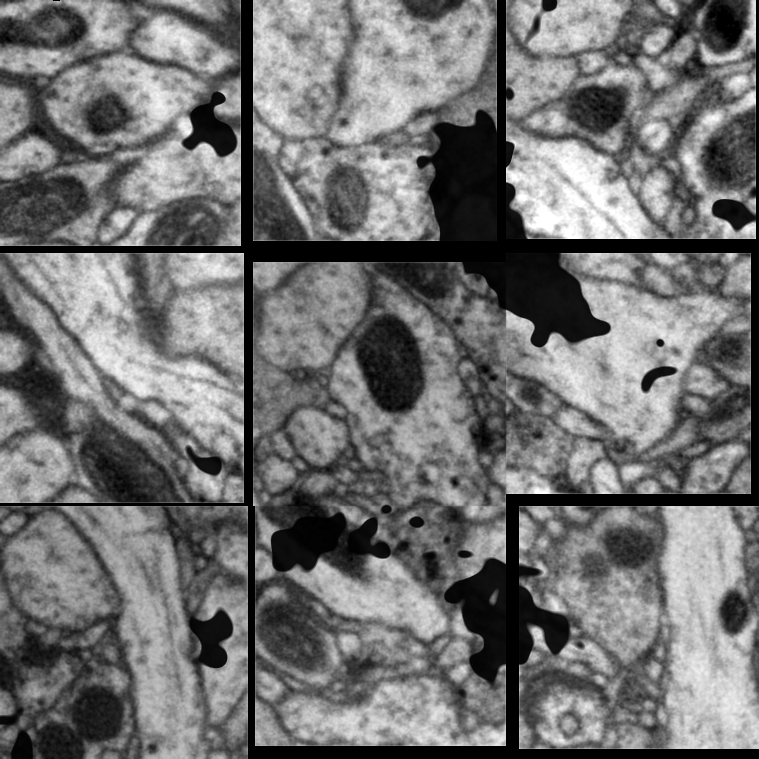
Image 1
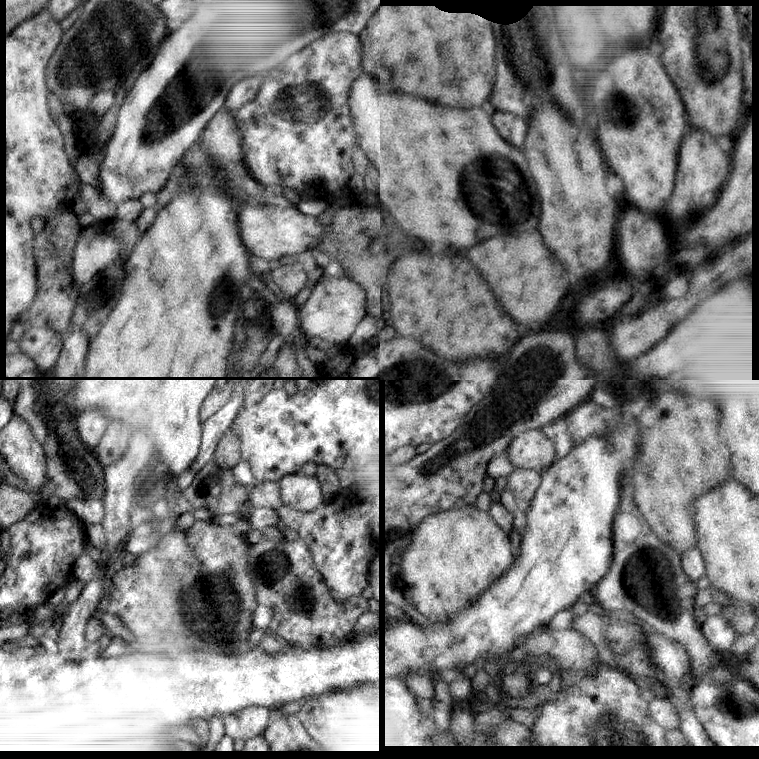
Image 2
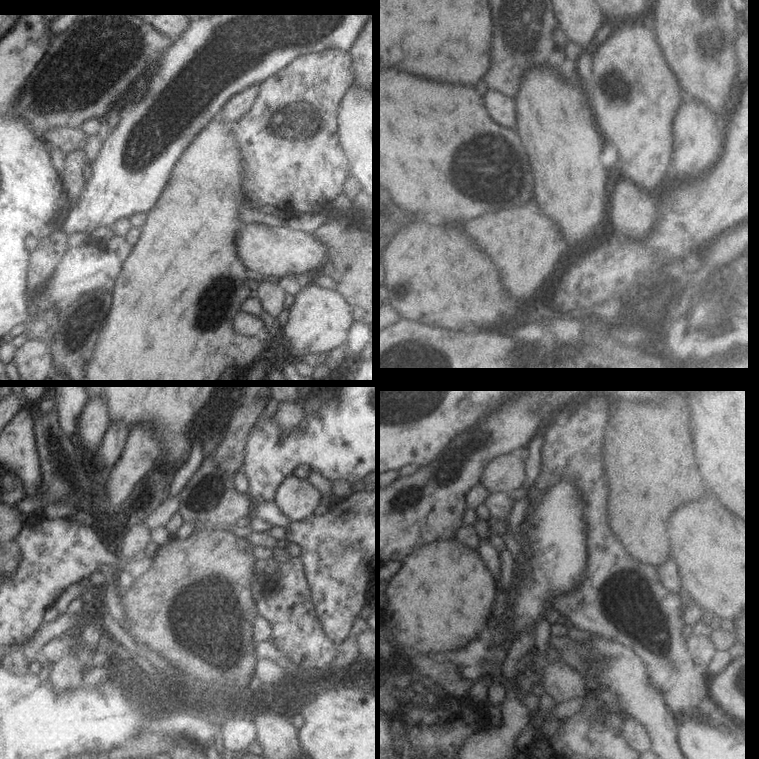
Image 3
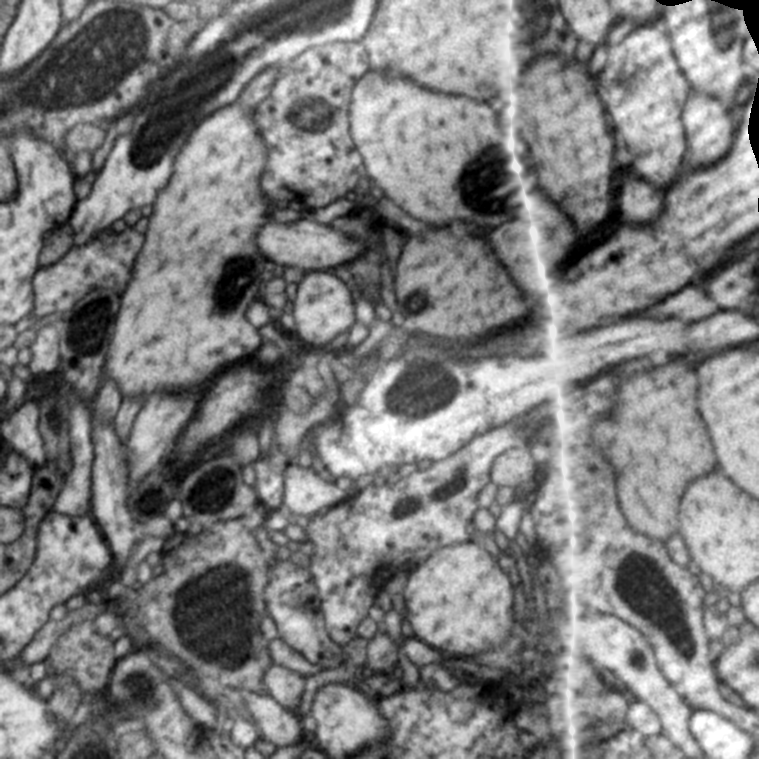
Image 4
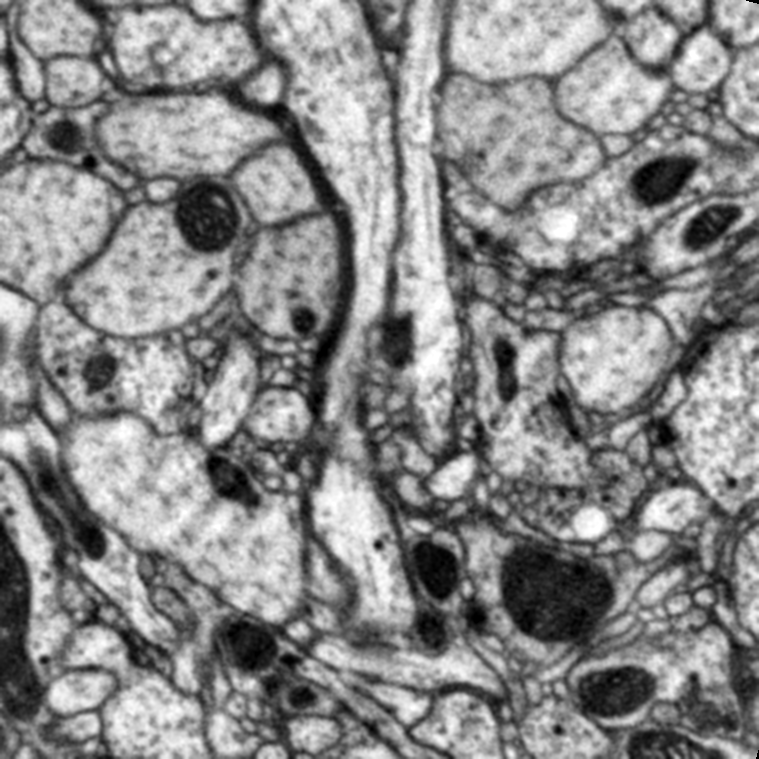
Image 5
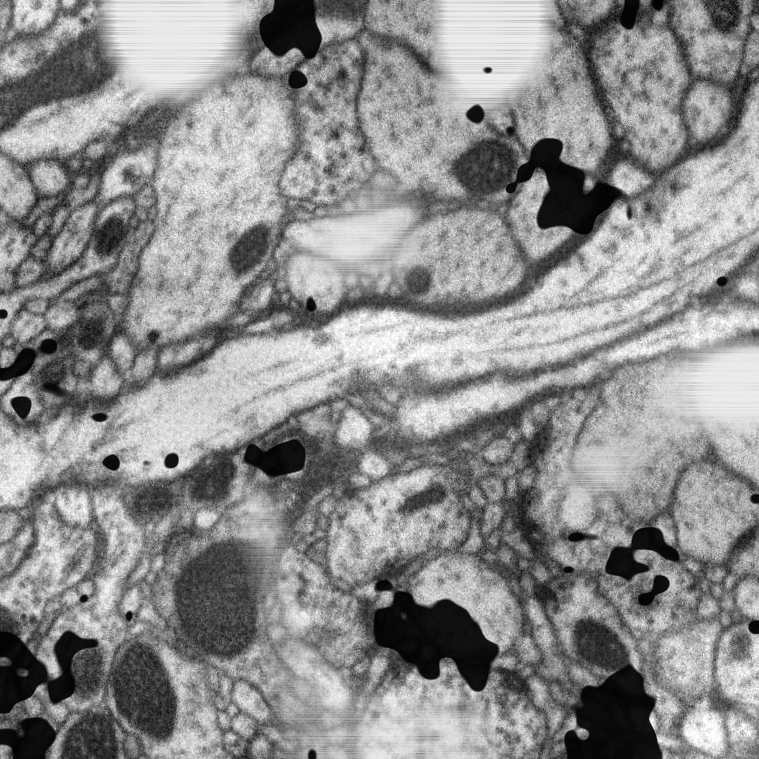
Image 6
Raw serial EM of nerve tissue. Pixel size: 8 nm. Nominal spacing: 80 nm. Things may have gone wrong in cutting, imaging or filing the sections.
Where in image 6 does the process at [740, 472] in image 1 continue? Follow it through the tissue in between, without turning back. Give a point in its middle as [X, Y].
[4, 527]

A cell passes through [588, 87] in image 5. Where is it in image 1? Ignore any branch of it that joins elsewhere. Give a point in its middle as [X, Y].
[572, 3]

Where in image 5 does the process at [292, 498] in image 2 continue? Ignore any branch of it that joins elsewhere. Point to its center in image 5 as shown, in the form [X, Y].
[455, 479]

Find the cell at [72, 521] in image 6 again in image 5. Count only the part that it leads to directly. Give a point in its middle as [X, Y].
[410, 705]

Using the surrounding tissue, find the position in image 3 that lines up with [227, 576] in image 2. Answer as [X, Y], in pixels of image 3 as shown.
[223, 592]

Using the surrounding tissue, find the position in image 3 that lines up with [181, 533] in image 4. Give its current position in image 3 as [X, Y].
[175, 534]

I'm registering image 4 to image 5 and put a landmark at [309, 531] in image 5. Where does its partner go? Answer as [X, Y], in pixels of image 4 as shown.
[216, 358]

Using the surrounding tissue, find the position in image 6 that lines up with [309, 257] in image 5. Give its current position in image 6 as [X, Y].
[479, 279]

